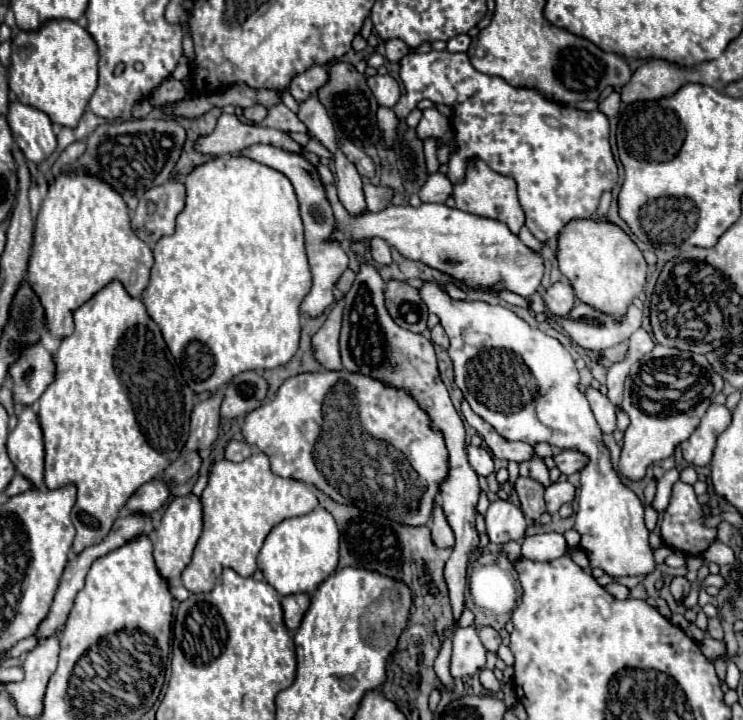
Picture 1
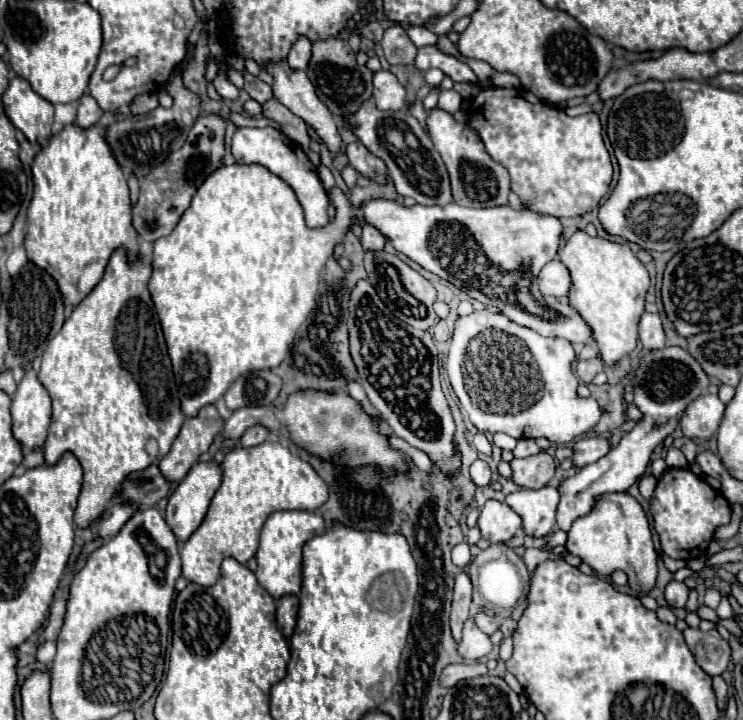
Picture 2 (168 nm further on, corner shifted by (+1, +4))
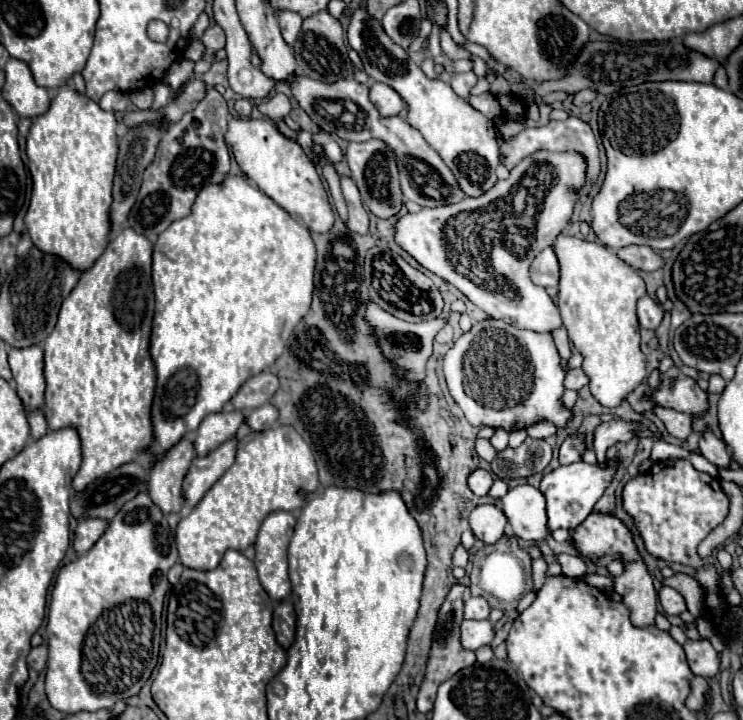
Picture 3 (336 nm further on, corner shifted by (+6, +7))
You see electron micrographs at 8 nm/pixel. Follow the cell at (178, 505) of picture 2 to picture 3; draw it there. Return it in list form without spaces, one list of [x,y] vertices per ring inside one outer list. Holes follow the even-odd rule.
[[[235,440],[223,442],[219,448],[209,452],[207,456],[195,456],[191,468],[183,480],[183,498],[189,508],[195,508],[205,492],[223,476],[223,472],[235,462]]]

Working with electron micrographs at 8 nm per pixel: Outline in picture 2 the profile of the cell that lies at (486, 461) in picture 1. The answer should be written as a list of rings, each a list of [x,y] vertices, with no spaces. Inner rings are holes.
[[[476,459],[476,461],[470,465],[470,477],[472,477],[472,481],[474,481],[476,485],[480,485],[480,487],[490,485],[490,475],[492,475],[492,471],[490,471],[490,467],[488,467],[486,461]]]

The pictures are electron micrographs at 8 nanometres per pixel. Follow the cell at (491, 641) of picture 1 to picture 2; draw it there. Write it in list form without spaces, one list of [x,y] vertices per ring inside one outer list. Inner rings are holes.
[[[476,611],[476,613],[472,613],[472,621],[486,633],[486,635],[492,635],[498,627],[500,627],[500,623],[498,623],[498,619],[494,619],[494,617],[490,617],[490,615],[486,615],[486,613],[480,613],[480,611]]]

